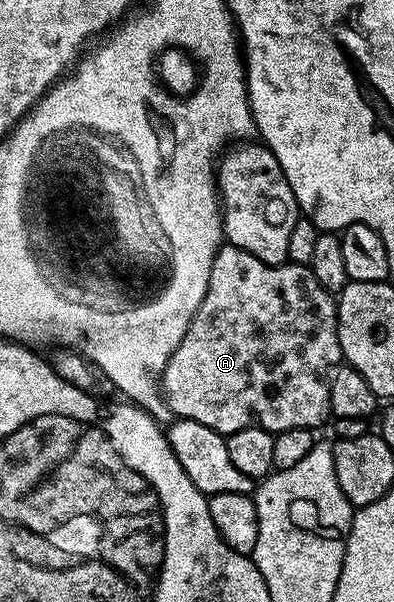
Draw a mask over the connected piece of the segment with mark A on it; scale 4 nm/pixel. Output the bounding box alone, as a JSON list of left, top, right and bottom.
[161,244,343,436]

